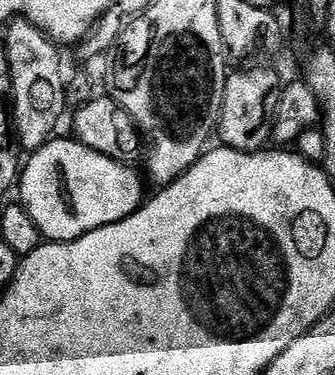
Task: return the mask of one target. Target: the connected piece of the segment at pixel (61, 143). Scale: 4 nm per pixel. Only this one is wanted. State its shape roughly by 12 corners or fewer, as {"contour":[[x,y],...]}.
{"contour":[[73,137],[25,159],[16,186],[46,242],[138,211],[125,161]]}

